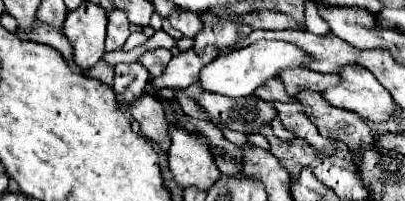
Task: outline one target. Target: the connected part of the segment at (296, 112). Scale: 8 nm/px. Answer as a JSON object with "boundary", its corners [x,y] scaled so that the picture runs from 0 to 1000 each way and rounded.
{"boundary":[[[677,507],[677,537],[686,547],[686,577],[711,657],[721,657],[731,687],[751,687],[756,706],[765,706],[765,726],[775,726],[780,746],[795,746],[800,766],[825,766],[825,746],[840,706],[820,697],[820,687],[795,687],[795,667],[785,667],[785,647],[780,647],[775,607],[765,607],[765,587],[756,587],[756,557],[746,547],[741,507],[711,507],[711,517]]]}

